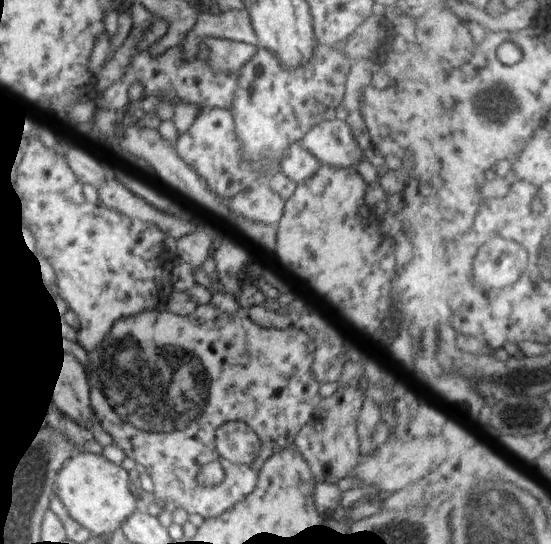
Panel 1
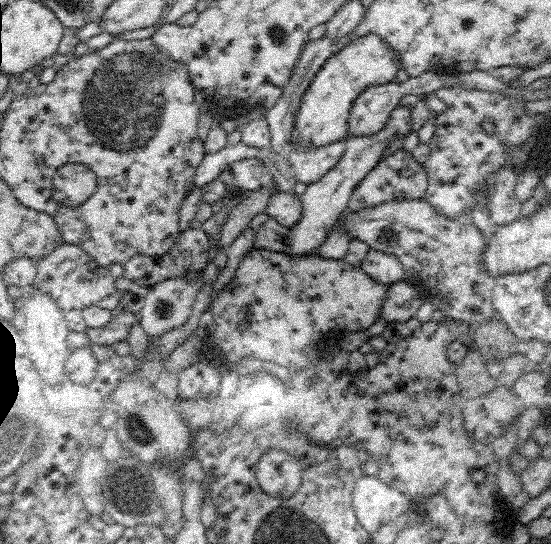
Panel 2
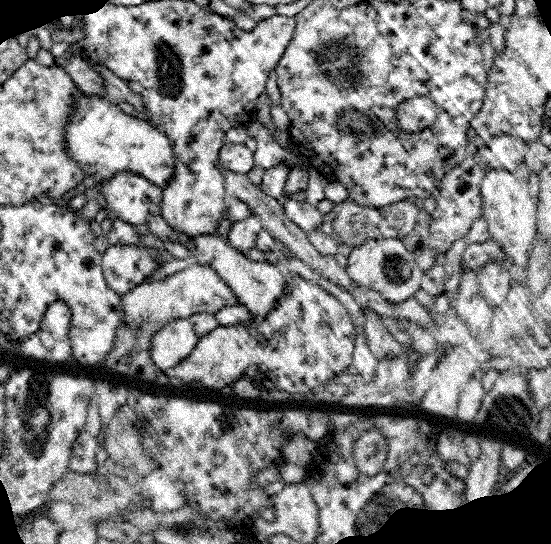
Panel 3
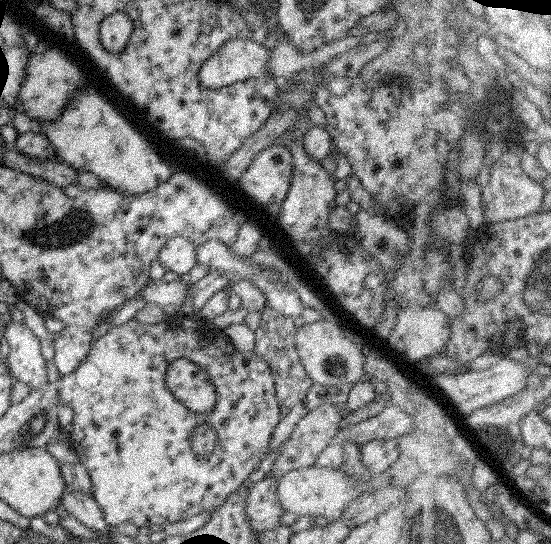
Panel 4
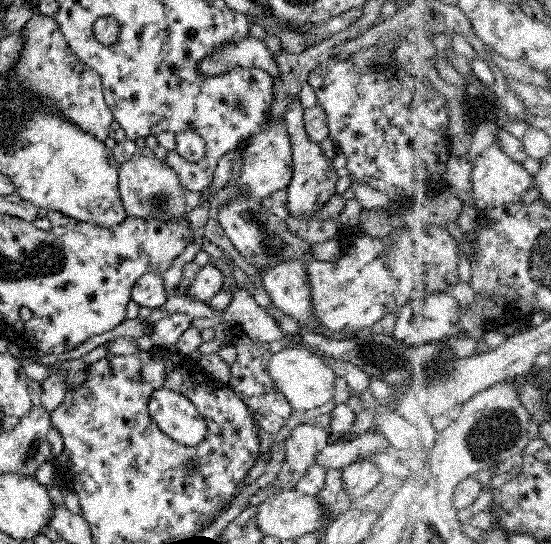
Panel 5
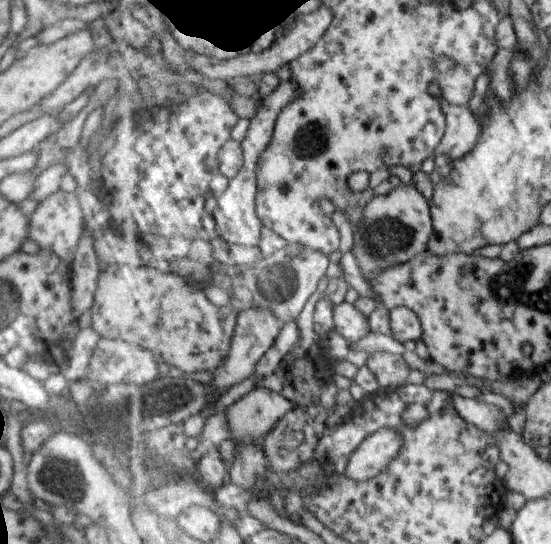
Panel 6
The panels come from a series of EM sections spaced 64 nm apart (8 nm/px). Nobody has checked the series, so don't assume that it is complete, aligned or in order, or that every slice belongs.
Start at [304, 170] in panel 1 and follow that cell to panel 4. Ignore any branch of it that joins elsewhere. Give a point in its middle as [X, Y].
[266, 182]

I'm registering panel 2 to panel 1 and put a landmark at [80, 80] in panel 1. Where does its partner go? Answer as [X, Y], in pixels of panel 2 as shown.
[466, 55]

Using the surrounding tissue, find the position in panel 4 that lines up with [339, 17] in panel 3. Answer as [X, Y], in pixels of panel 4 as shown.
[80, 413]

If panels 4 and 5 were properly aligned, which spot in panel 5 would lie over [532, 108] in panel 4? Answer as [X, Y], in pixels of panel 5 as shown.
[516, 98]

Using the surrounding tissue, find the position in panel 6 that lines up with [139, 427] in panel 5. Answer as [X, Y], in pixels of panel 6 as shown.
[416, 462]

